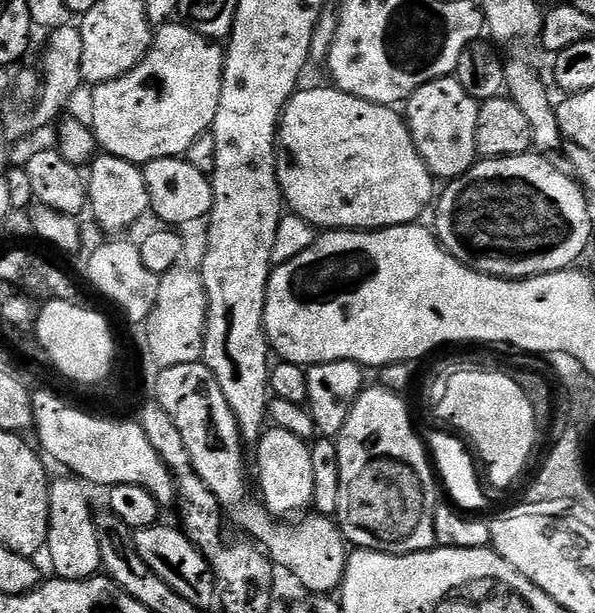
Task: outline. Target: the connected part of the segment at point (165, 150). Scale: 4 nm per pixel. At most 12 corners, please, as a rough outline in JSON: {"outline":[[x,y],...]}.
{"outline":[[178,20],[93,87],[105,153],[183,157],[214,125],[226,56]]}

